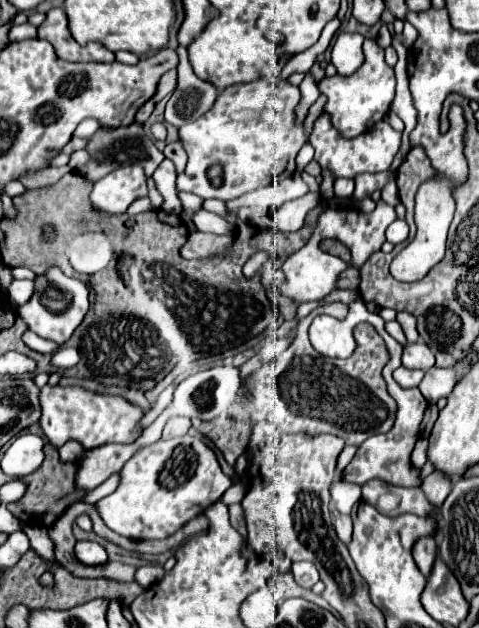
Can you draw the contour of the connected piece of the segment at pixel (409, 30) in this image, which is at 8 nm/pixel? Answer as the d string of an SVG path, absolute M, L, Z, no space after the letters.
M404 21L404 31L400 35L400 41L404 43L404 47L412 47L416 39L418 39L418 31L408 21Z

